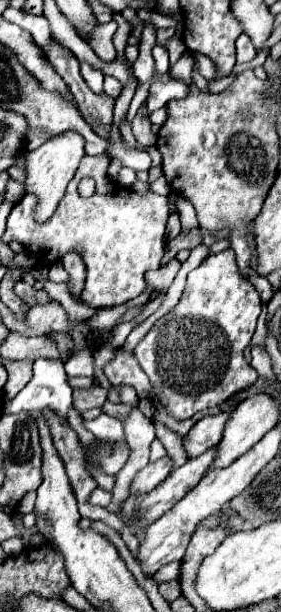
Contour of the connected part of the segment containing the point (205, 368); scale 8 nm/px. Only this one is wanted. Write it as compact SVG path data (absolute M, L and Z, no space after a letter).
M233 249L209 255L195 271L191 271L175 309L161 317L133 351L141 369L147 373L155 393L159 395L159 399L155 399L157 407L167 407L175 419L189 419L197 411L217 407L237 391L255 383L257 371L245 361L243 351L249 347L259 313L261 297L251 281L241 277Z

